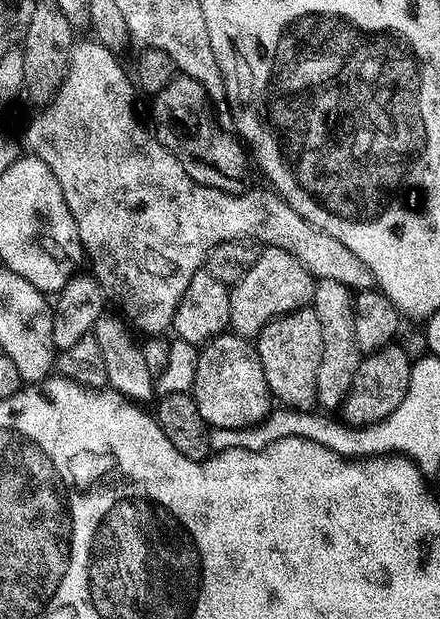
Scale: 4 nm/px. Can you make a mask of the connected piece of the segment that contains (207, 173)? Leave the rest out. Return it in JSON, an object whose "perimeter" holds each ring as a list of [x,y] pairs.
{"perimeter":[[[174,76],[165,88],[152,95],[151,102],[152,133],[163,144],[163,148],[170,150],[179,160],[179,164],[183,164],[191,180],[207,188],[219,188],[228,194],[246,194],[249,191],[250,155],[232,133],[229,135],[221,131],[221,126],[213,115],[214,103],[210,102],[209,94],[203,84],[199,84],[199,80]]]}

